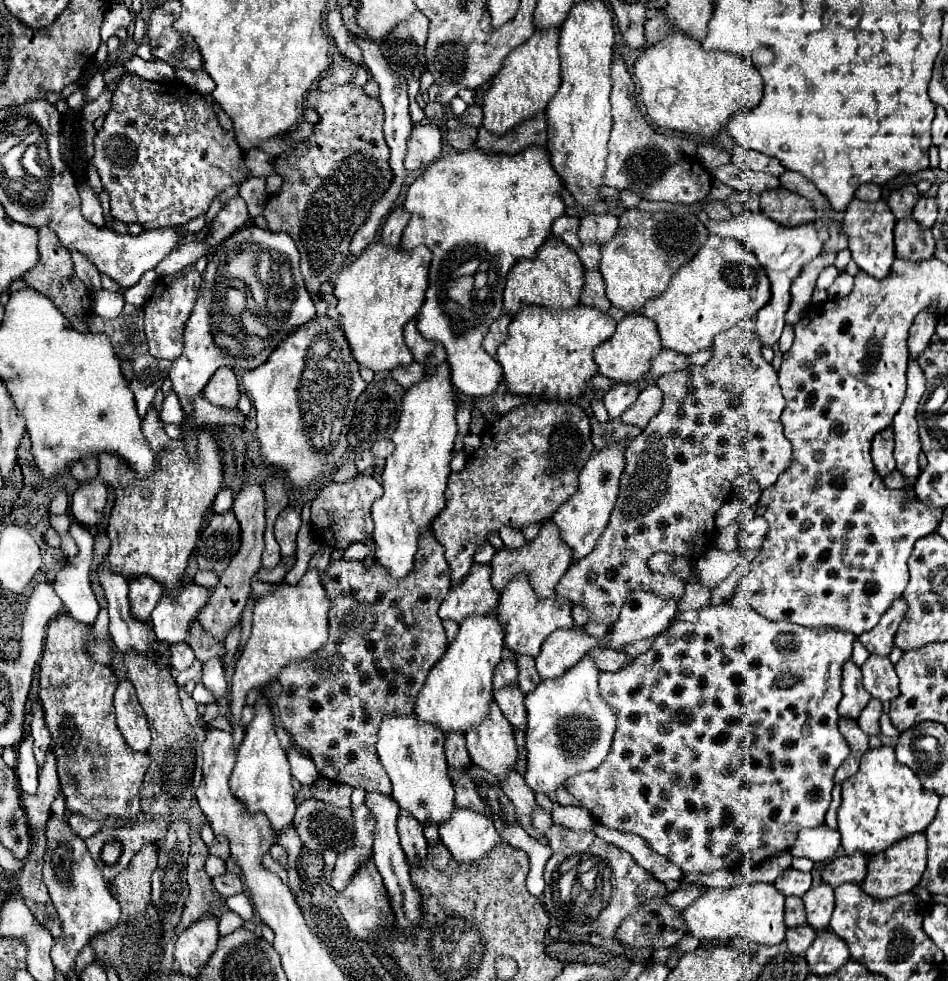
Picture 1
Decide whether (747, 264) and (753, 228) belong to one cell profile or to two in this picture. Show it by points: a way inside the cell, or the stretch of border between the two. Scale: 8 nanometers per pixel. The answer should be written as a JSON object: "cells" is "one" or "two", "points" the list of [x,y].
{"cells":"two","points":[[724,238],[737,240],[737,243],[744,243],[745,247],[748,247],[749,251],[756,255],[760,266],[766,271],[769,282]]}

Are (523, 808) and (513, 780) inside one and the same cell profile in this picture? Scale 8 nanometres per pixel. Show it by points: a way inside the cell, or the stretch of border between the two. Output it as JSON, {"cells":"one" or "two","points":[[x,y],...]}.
{"cells":"one","points":[[517,794]]}

